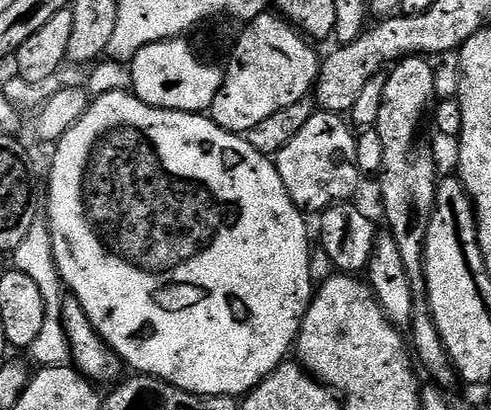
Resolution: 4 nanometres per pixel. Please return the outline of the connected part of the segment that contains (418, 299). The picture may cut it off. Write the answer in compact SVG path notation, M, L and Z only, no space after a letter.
M409 55L398 60L386 72L385 93L381 93L381 113L377 113L373 129L381 133L381 145L385 148L383 169L377 179L383 194L385 227L390 231L393 241L397 241L405 273L409 273L409 281L413 285L415 315L411 318L409 343L418 366L423 366L431 374L435 382L432 384L439 389L448 389L457 383L457 372L445 349L445 341L441 341L441 333L437 333L437 325L427 309L427 282L423 272L425 241L435 208L435 189L440 181L440 176L435 175L434 157L425 148L419 147L418 143L419 126L426 115L428 118L433 103L431 98L435 95L435 71L427 63L430 62L422 55Z

